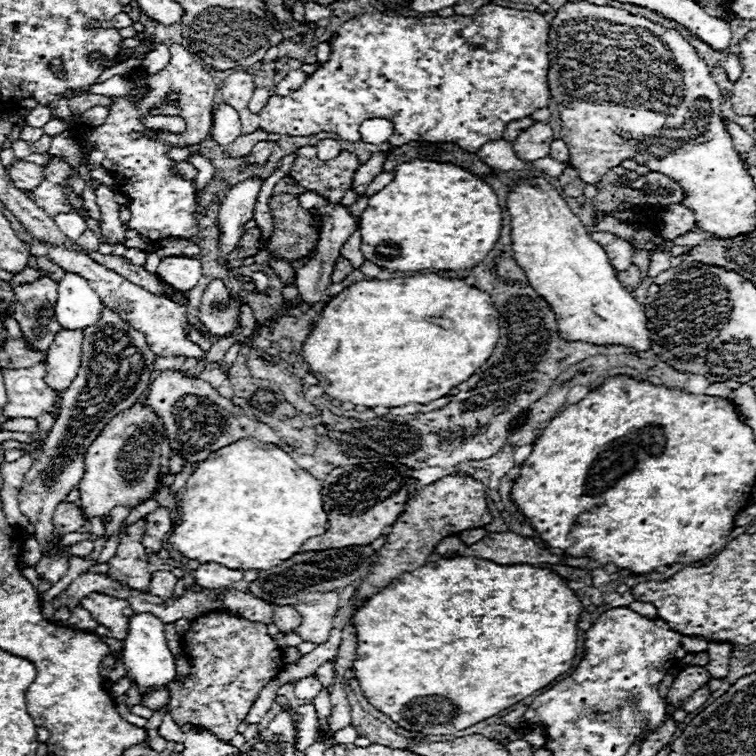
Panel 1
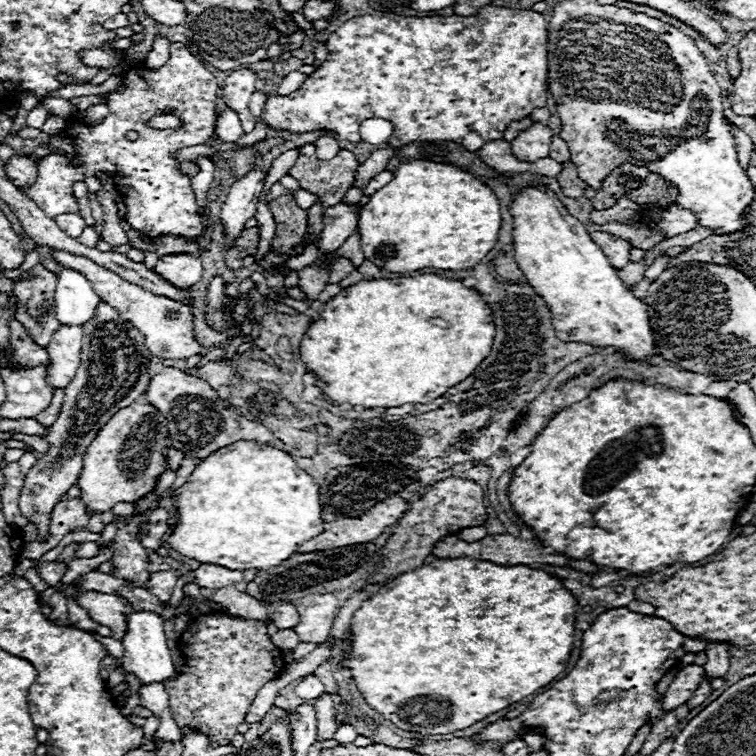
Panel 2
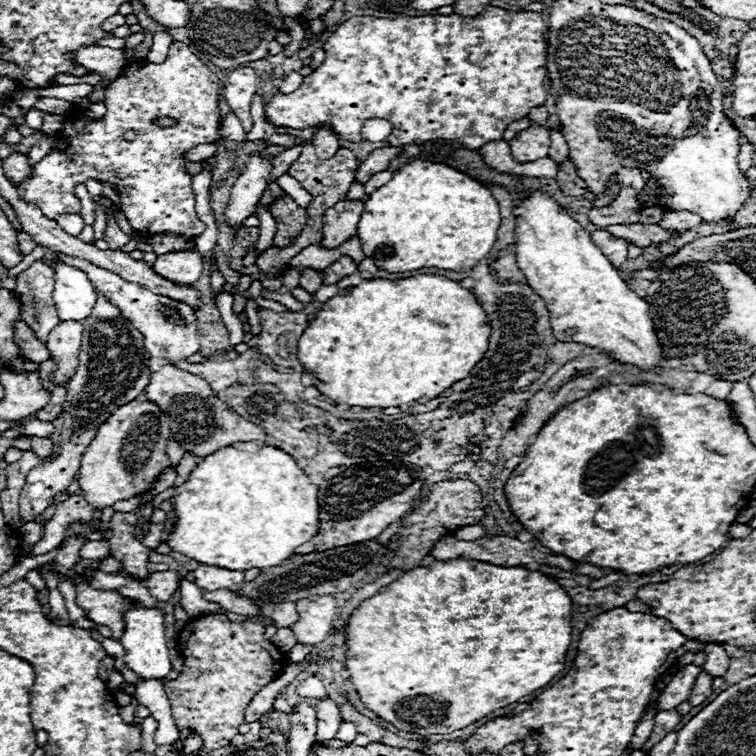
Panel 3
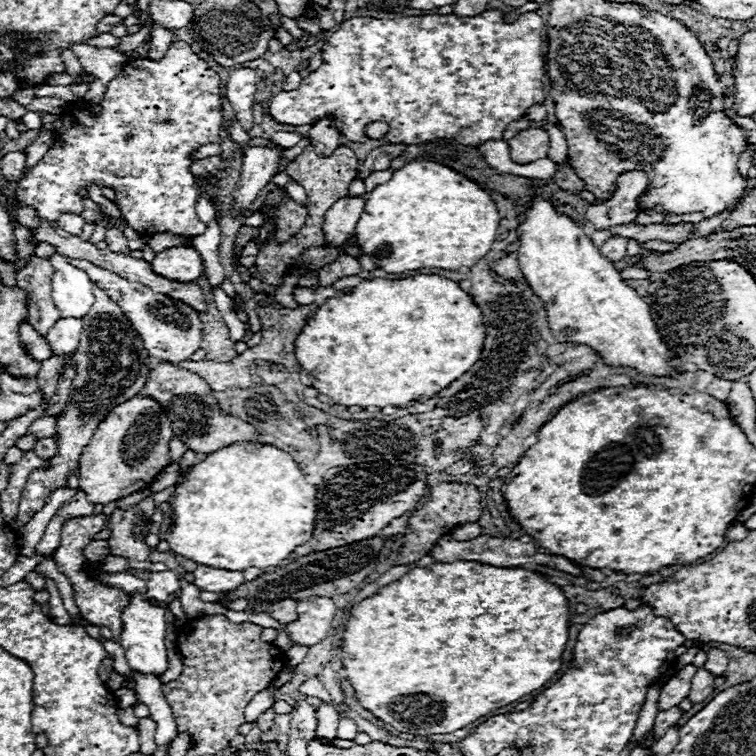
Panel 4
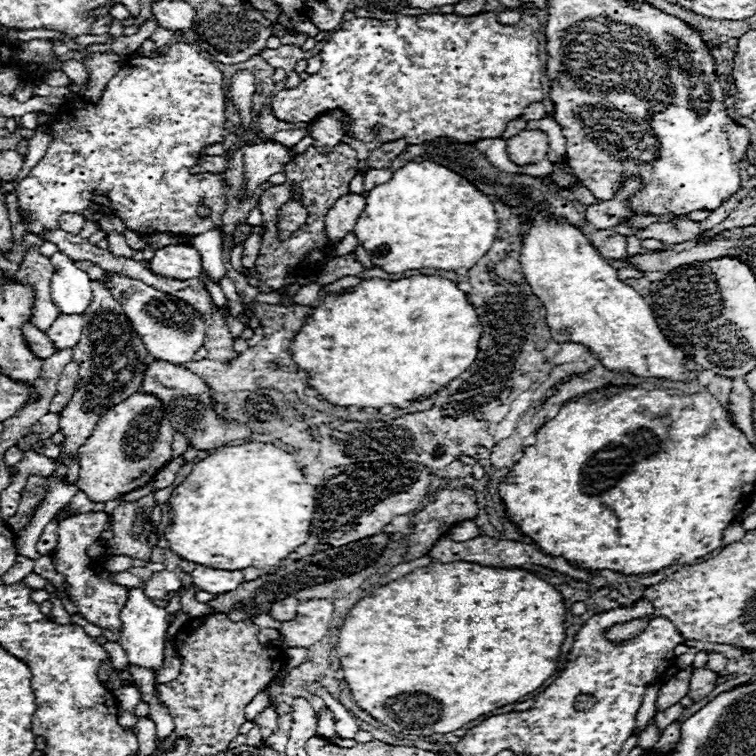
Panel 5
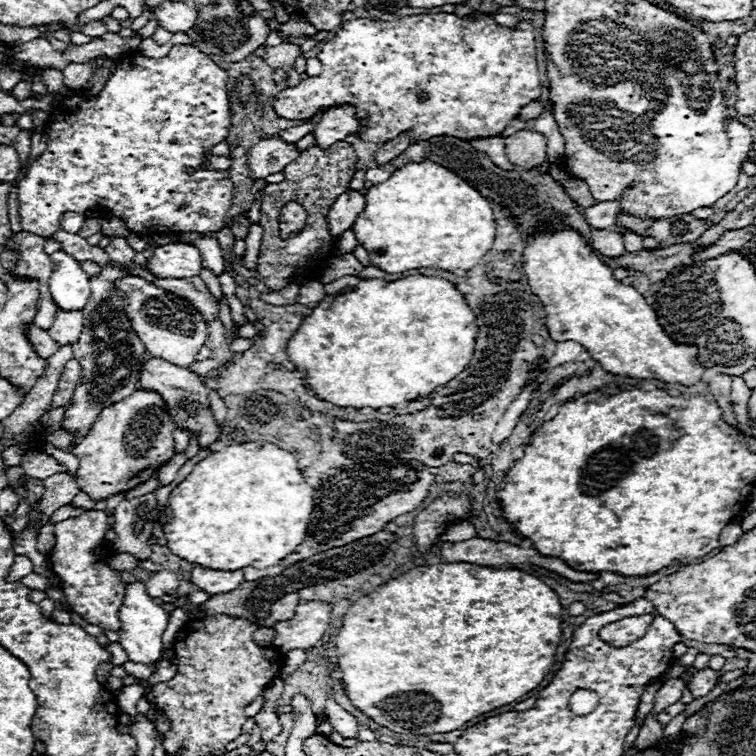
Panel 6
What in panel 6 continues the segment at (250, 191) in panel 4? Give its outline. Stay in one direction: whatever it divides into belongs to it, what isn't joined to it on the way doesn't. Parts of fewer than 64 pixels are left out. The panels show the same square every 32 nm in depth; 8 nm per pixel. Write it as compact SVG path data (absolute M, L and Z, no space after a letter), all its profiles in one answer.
M278 134L266 136L248 152L248 164L254 178L266 178L268 174L280 172L286 164L300 156L296 144L284 142Z

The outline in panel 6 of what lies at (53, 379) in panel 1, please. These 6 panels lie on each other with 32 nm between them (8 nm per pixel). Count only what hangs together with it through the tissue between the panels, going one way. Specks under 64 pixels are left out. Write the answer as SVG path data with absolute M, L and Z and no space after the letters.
M58 308L58 316L52 324L52 328L48 330L48 334L60 344L74 344L82 332L84 326L84 316L82 310L74 310L74 312L66 312L62 308Z

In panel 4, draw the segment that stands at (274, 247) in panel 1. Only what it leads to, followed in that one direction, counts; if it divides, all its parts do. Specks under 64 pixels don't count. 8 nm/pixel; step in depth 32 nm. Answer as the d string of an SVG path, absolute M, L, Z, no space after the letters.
M288 198L276 208L274 216L276 216L276 240L286 242L304 226L308 212L304 206Z

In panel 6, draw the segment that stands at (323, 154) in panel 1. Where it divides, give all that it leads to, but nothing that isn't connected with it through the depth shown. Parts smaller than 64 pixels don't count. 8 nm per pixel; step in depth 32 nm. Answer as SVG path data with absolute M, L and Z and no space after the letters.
M330 108L312 132L316 136L316 144L320 148L328 148L336 140L356 134L362 126L366 126L366 120L358 118L354 108Z

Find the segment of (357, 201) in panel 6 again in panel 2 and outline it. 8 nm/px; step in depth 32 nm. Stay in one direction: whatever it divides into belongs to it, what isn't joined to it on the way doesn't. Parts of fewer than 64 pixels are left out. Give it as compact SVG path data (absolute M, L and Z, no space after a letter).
M338 202L336 206L330 206L324 212L324 230L318 248L322 252L336 252L356 232L360 212L362 208L356 204Z

